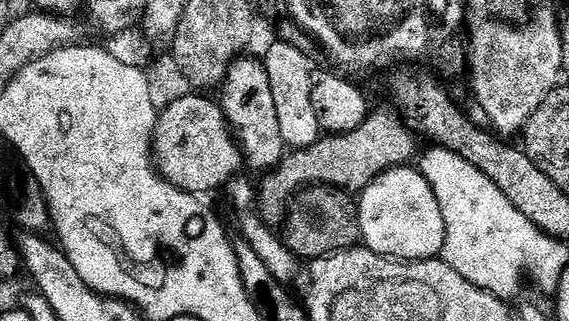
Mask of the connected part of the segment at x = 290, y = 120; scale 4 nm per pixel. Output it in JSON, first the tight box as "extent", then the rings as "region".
{"extent":[263,40,323,150],"region":[[[287,40],[273,43],[269,51],[263,54],[267,76],[271,80],[271,92],[275,96],[275,112],[279,116],[279,132],[286,147],[302,150],[322,137],[323,131],[315,112],[311,108],[311,69],[309,58],[302,47]]]}

